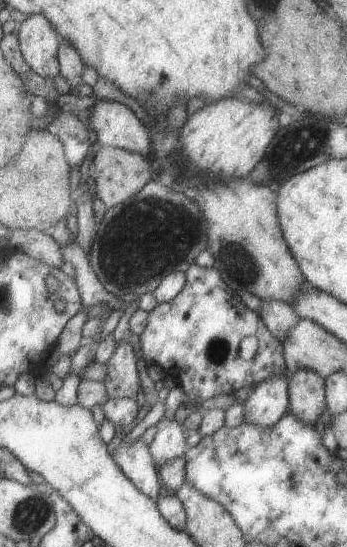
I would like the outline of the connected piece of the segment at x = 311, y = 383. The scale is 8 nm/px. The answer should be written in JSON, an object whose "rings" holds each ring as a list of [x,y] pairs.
{"rings":[[[298,369],[287,378],[288,412],[299,421],[314,425],[326,410],[324,399],[324,379],[315,371]]]}

